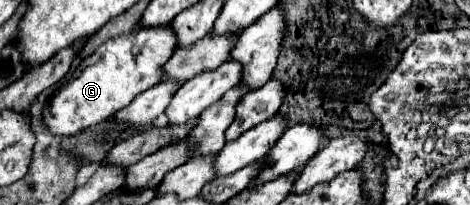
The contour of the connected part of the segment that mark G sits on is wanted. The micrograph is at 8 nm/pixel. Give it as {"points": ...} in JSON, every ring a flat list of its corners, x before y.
{"points":[[140,29,106,41,90,57,82,59,80,73,60,87,42,111,44,127,56,137,74,137,92,125,106,121,112,113,130,105,142,91,154,87,162,79,162,65,174,53,174,37,162,29]]}

